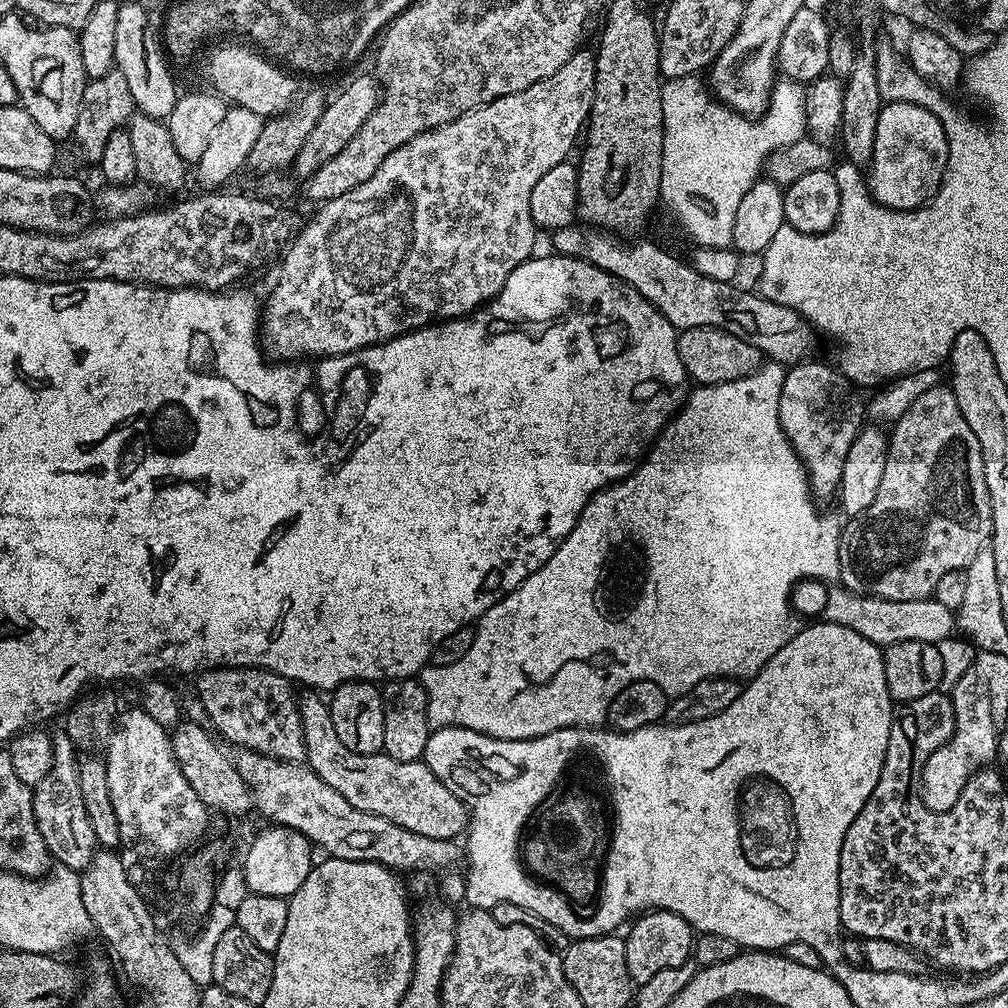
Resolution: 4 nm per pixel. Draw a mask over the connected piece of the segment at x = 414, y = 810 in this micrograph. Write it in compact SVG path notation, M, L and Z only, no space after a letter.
M316 690L305 693L299 697L299 702L306 764L317 772L326 786L334 786L350 806L390 818L390 822L406 826L406 830L414 830L414 834L443 840L456 840L465 835L470 819L468 807L436 777L434 770L425 766L423 759L398 762L380 752L363 756L346 750L334 730L331 707L320 701L321 693Z

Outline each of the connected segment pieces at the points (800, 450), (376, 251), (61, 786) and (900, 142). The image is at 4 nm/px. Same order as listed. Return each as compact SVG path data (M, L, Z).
M801 361L785 371L778 412L783 432L807 470L813 497L822 500L837 493L842 465L862 421L858 409L845 412L842 406L850 398L847 379L822 362L810 361Z
M577 50L570 62L566 62L562 70L550 74L550 78L542 78L542 82L534 82L534 86L526 86L526 90L518 94L506 94L442 126L431 128L429 132L410 138L410 142L398 146L394 154L385 158L382 166L378 166L378 170L374 170L374 174L370 174L370 178L366 178L362 186L354 186L354 190L346 190L346 194L338 194L338 198L323 201L317 207L320 209L313 214L312 221L309 224L307 221L287 245L283 253L284 261L280 264L280 277L268 296L268 304L266 300L263 305L258 332L262 337L265 353L276 362L292 362L297 358L341 356L359 348L369 348L371 344L384 344L387 340L413 332L415 328L424 328L427 324L456 320L459 316L466 316L493 300L502 290L502 286L506 286L506 278L510 278L512 271L522 266L522 262L526 262L537 251L538 229L530 214L530 190L534 190L538 178L542 178L546 170L565 163L571 157L568 155L576 144L576 135L579 132L581 135L592 112L596 54L592 50L584 51Z
M63 730L53 731L51 737L52 765L46 778L35 785L32 794L34 818L53 861L65 868L83 870L95 858L98 845L94 838L94 826L90 826L86 805L82 803L82 789L78 786L78 749Z
M894 100L881 107L874 133L874 154L866 166L868 191L877 204L899 212L923 208L939 190L947 161L946 130L933 112L905 100Z

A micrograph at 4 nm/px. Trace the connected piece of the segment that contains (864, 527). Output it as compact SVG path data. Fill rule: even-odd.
M937 386L926 390L926 394L910 402L910 406L900 415L900 419L891 425L888 436L888 457L886 458L886 470L882 474L882 482L878 485L878 494L874 502L858 517L849 519L843 525L840 534L840 559L839 583L849 588L851 592L860 592L863 596L874 598L886 598L894 602L914 602L915 600L927 600L933 595L942 582L942 574L950 574L950 570L967 569L968 563L986 547L992 538L992 511L990 510L990 490L986 486L986 474L984 473L984 451L980 448L978 438L974 430L970 430L968 420L962 418L960 404L954 398L951 387Z

